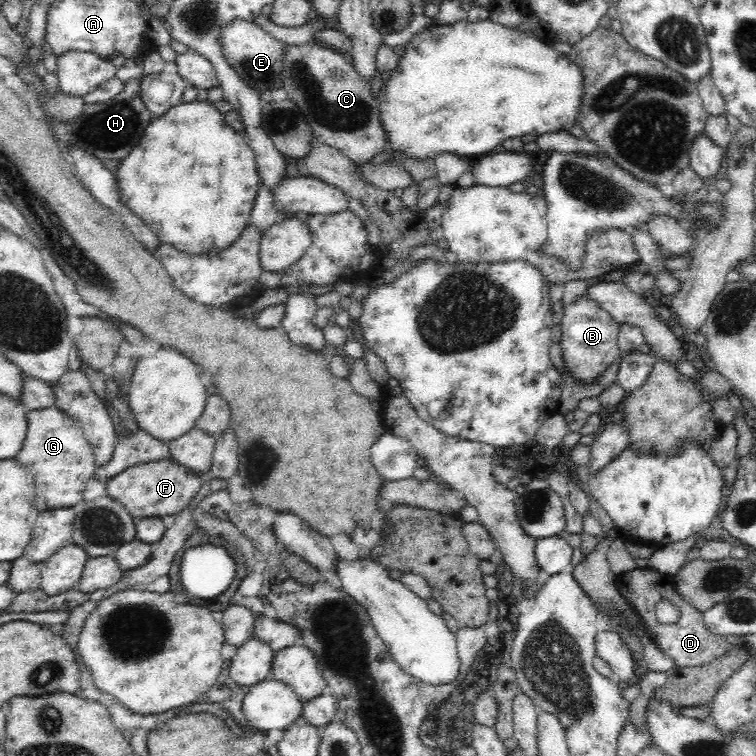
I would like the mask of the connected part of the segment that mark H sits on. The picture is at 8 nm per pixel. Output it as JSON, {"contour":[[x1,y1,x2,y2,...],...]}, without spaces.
{"contour":[[136,77,123,82,123,89,106,102,85,105,84,114,70,122,72,129,70,145,78,146,88,153,92,153,101,161,122,160,139,144,144,136,146,127,152,122,154,116,144,106,140,97,140,84,142,78]]}

